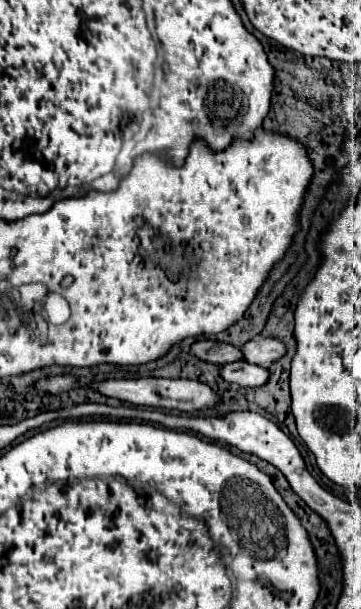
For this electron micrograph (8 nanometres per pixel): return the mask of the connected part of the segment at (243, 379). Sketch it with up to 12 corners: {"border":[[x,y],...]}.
{"border":[[251,362],[221,368],[227,382],[265,386],[269,370]]}

